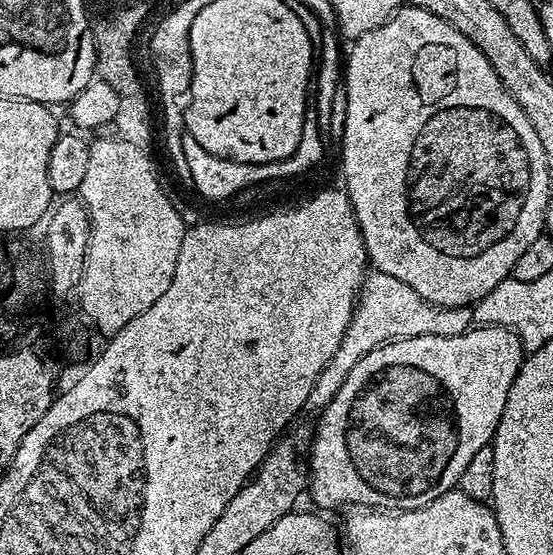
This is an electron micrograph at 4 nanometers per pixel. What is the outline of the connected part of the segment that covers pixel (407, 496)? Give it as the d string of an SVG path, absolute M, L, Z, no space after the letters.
M473 326L463 335L454 337L410 337L409 339L393 339L375 347L354 369L350 369L350 377L342 381L342 389L334 393L331 401L319 412L320 420L316 423L316 432L310 435L310 450L306 456L310 472L310 495L320 507L348 507L344 509L387 509L390 511L409 511L422 505L430 505L442 493L453 490L459 484L466 465L478 453L478 449L489 446L496 437L498 421L502 421L502 409L506 409L506 396L510 394L510 385L514 385L514 377L518 377L518 369L526 358L524 346L513 331L504 327Z

